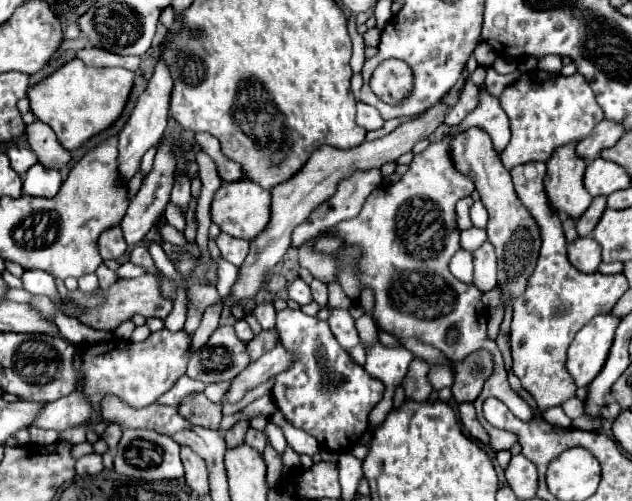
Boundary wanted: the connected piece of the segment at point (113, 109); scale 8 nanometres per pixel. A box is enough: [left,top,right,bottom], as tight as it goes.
[26,58,134,150]

